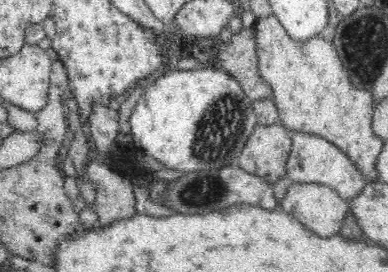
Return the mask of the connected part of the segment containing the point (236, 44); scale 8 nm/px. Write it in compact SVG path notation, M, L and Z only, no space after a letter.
M256 30L234 34L229 42L216 40L209 65L228 73L252 101L272 98L272 87L259 75Z

